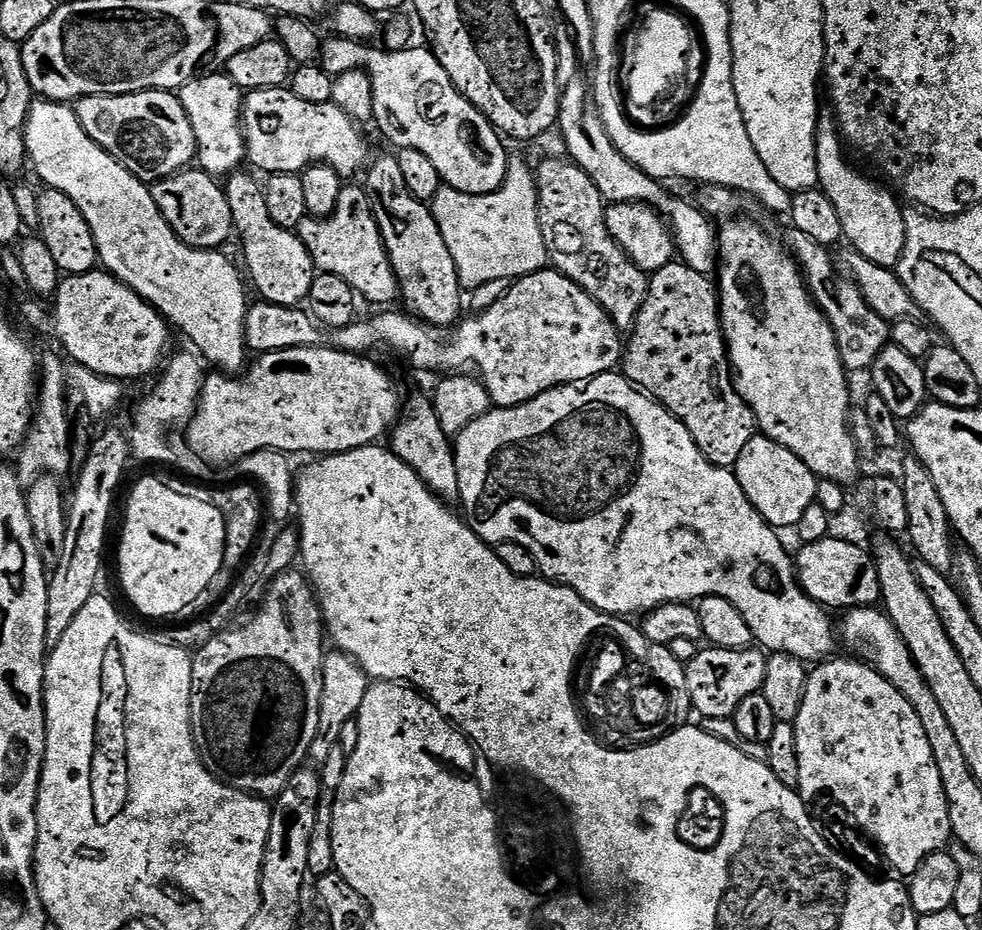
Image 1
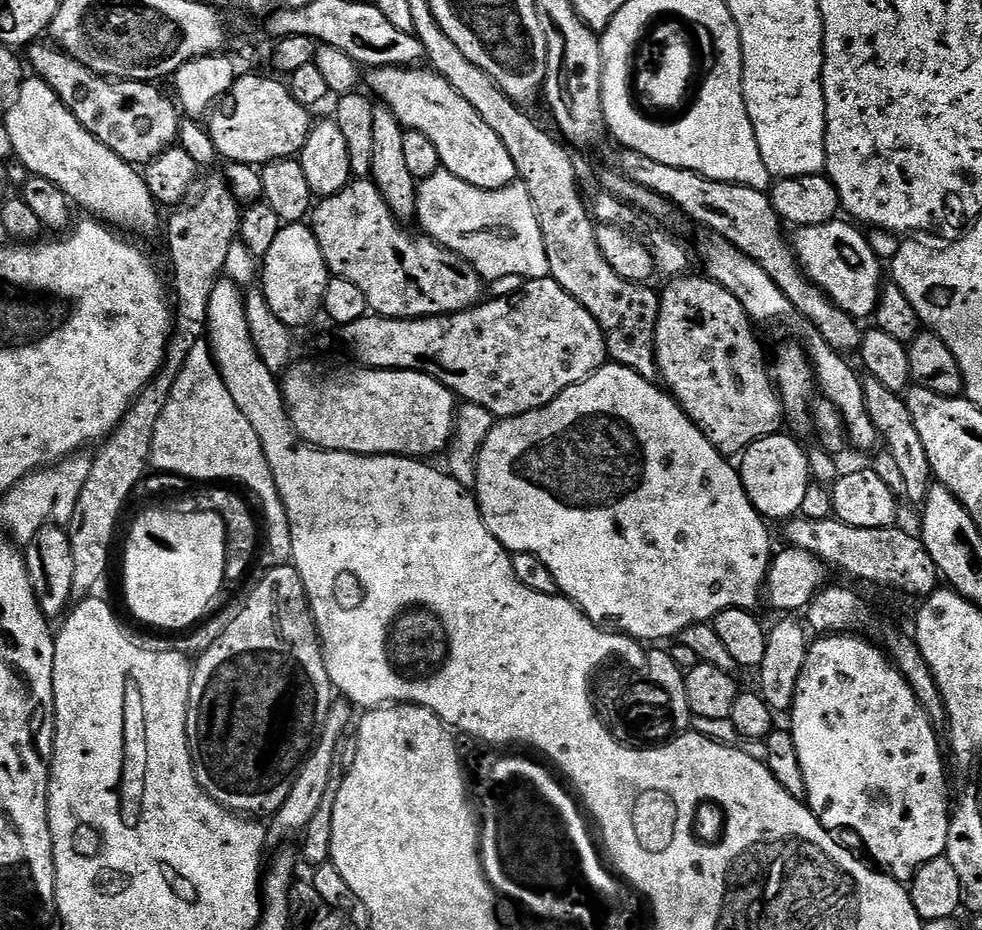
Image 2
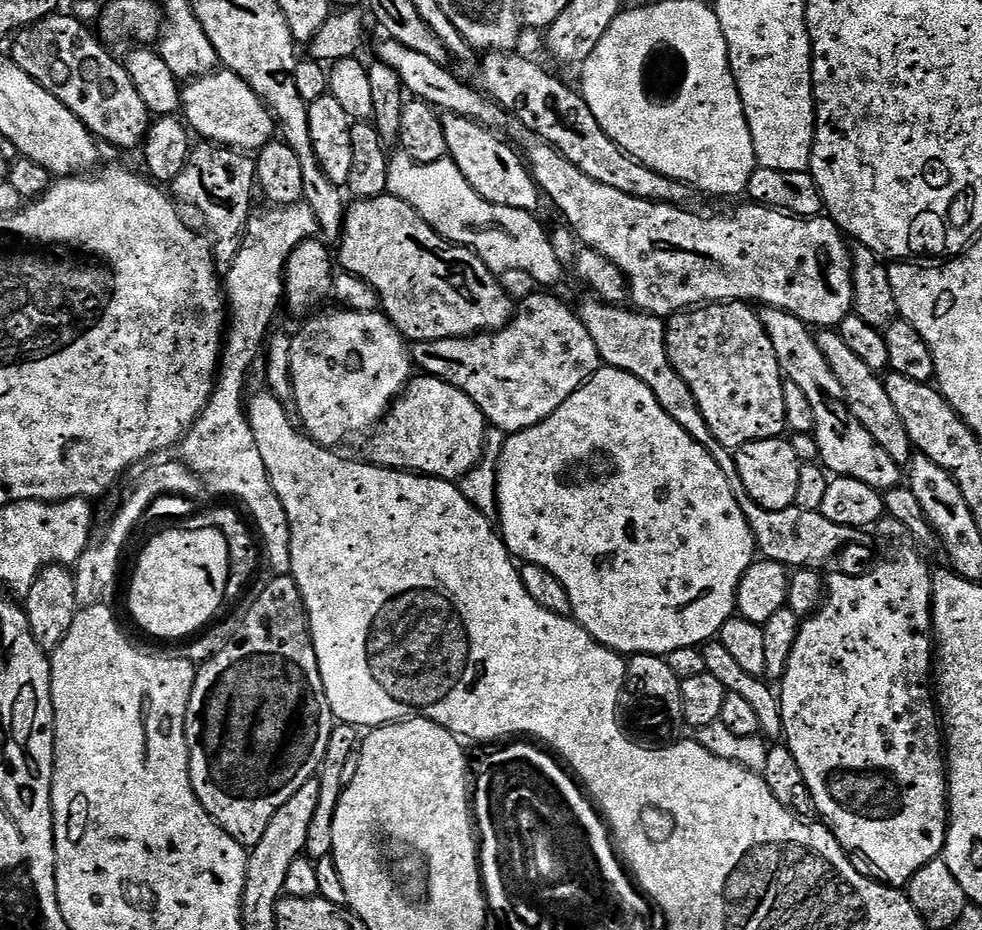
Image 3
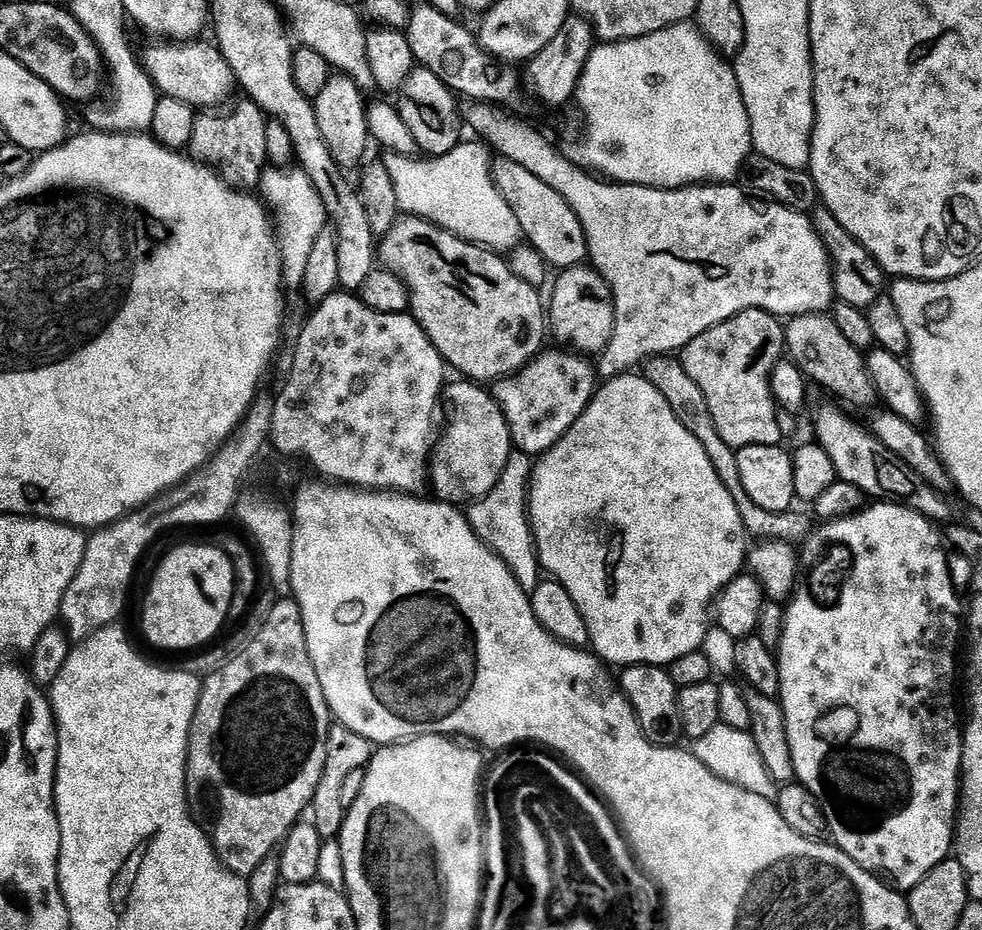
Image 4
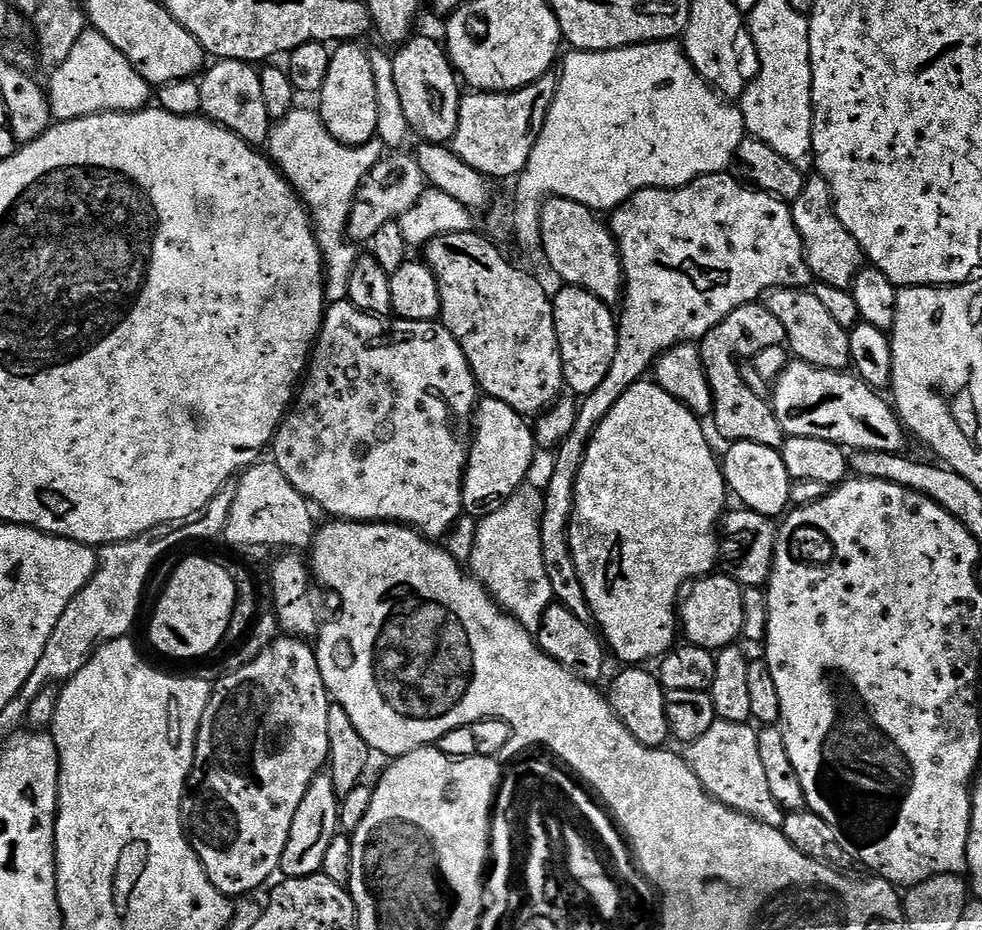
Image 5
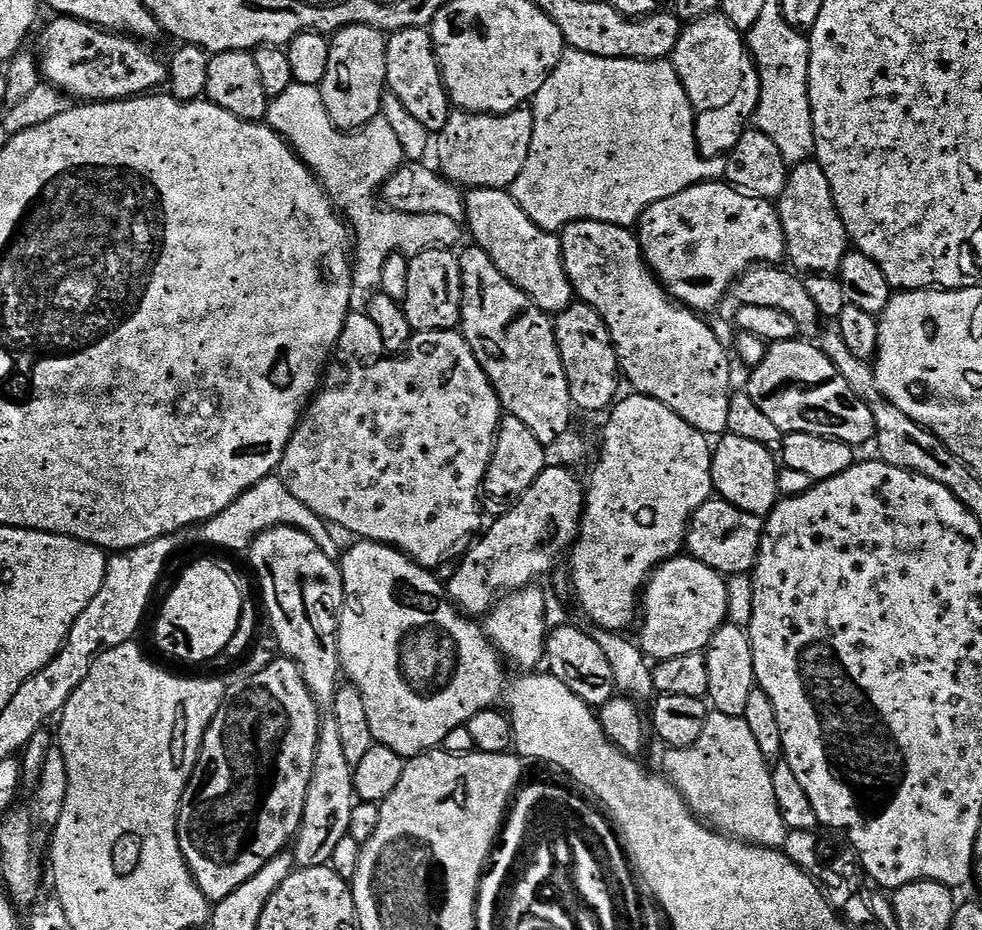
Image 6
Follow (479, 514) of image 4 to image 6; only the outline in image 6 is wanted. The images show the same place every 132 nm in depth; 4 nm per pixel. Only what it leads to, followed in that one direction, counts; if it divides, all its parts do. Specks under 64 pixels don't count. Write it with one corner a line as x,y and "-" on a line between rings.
540,586
520,588
500,597
492,606
483,621
482,627
489,640
496,645
505,661
514,663
520,670
536,670
545,663
544,646
548,643
550,623
548,624
548,600

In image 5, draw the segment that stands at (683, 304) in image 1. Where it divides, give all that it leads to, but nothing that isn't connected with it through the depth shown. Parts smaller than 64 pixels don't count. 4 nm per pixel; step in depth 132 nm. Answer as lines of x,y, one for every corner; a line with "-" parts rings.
753,302
738,306
718,326
714,326
699,341
700,361
704,364
704,372
710,382
712,391
711,419
716,419
716,428
728,439
728,442
745,440
758,442
762,446
779,449
786,439
778,418
772,413
772,405
748,388
740,368
736,365
736,355
751,358
758,355
766,346
778,346
786,341
786,330
774,314
770,314
767,303

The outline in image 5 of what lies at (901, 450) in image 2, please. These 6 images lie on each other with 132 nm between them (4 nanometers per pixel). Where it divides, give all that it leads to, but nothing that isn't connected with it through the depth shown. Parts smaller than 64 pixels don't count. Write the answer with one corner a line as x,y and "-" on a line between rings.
774,288
767,293
770,314
782,322
786,330
786,347
801,364
825,368
831,372
847,369
851,365
849,329
838,326
834,317
818,302
815,291
803,288

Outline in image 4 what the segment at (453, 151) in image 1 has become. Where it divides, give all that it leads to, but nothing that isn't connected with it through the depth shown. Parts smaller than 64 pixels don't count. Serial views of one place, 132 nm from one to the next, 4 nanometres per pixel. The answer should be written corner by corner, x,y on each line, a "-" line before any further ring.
503,158
491,161
492,177
506,202
514,210
518,218
518,226
523,239
542,254
544,261
556,270
575,268
588,260
588,243
582,230
582,222
578,222
578,214
570,210
570,202
546,186
539,178
534,178
530,170
518,166
518,162
510,162

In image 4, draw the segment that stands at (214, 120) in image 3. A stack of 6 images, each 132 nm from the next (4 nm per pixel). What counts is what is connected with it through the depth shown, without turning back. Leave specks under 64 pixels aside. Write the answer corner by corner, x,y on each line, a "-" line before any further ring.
197,38
191,42
152,42
142,53
142,65
149,78
156,83
160,96
178,98
194,110
211,110
223,105
232,91
237,91
236,75
215,43
203,44

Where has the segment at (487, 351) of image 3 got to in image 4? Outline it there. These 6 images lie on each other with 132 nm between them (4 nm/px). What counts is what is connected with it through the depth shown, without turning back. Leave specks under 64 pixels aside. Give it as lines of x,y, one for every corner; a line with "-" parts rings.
571,350
541,351
531,357
515,376
491,385
496,404
510,426
515,451
536,458
554,447
582,415
598,387
598,372
591,359

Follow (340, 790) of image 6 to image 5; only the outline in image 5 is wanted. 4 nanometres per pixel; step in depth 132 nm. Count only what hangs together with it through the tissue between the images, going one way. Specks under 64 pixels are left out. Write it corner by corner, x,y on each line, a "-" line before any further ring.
321,774
314,778
314,782
310,782
306,790
306,798
302,798
302,806
298,806
298,814
294,814
294,822
290,826
290,838
286,838
286,850
282,850
280,872
285,877
314,876
323,869
326,850
341,831
341,799
342,797
334,790
331,776

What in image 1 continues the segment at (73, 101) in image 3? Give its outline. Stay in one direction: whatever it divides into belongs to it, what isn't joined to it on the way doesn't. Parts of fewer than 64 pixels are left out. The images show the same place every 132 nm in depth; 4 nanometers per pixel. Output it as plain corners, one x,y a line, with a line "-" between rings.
168,90
150,92
131,92
121,96
83,96
75,101
74,111
82,130
102,150
110,153
126,170
133,172
138,179
145,182
165,180
189,167
197,159
194,126
182,106
179,95

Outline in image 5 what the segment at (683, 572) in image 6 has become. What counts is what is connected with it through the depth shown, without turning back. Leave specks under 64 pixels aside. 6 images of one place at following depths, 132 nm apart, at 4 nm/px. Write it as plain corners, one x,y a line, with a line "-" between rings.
709,574
695,581
683,593
678,604
678,624
682,629
683,639
689,644
697,644
713,650
735,645
744,635
742,630
744,588
737,580
733,580
731,575
716,575

